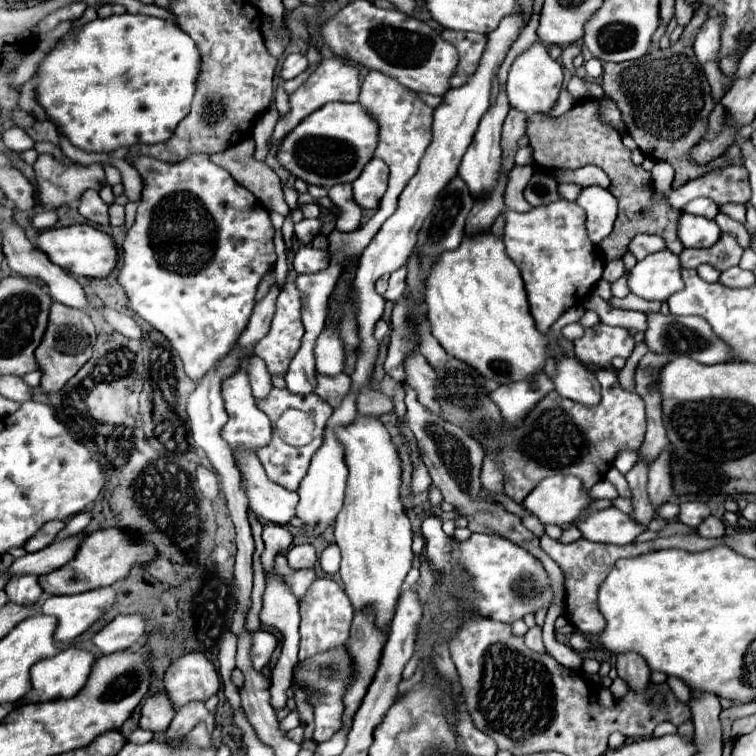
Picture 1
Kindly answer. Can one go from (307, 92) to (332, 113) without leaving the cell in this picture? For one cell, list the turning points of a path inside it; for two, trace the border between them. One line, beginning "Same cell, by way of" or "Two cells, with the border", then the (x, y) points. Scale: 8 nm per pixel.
Two cells, with the border (277, 145), (300, 121), (305, 120), (306, 117), (309, 117), (314, 111), (321, 109), (324, 105), (331, 102), (357, 102)

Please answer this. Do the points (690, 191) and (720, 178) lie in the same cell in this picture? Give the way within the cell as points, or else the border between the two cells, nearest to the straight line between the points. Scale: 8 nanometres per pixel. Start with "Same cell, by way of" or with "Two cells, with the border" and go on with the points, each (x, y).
Same cell, by way of (705, 182)

